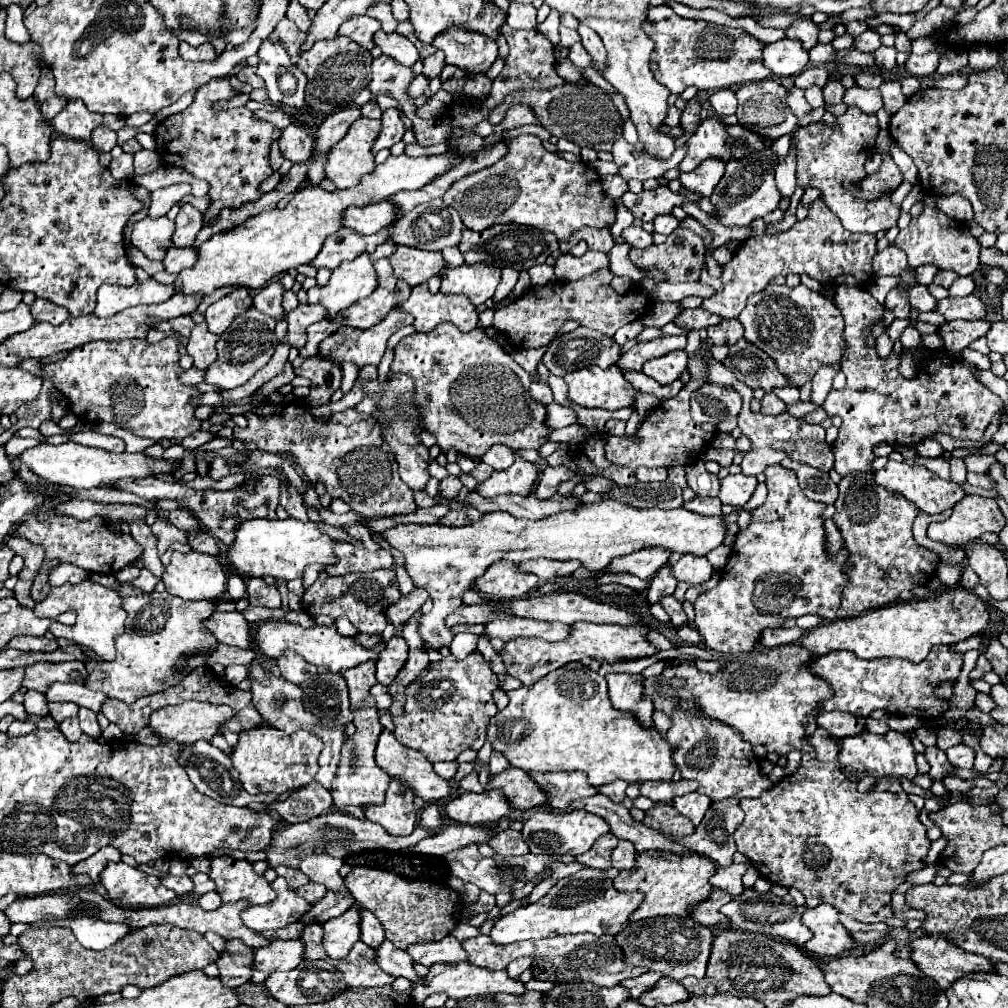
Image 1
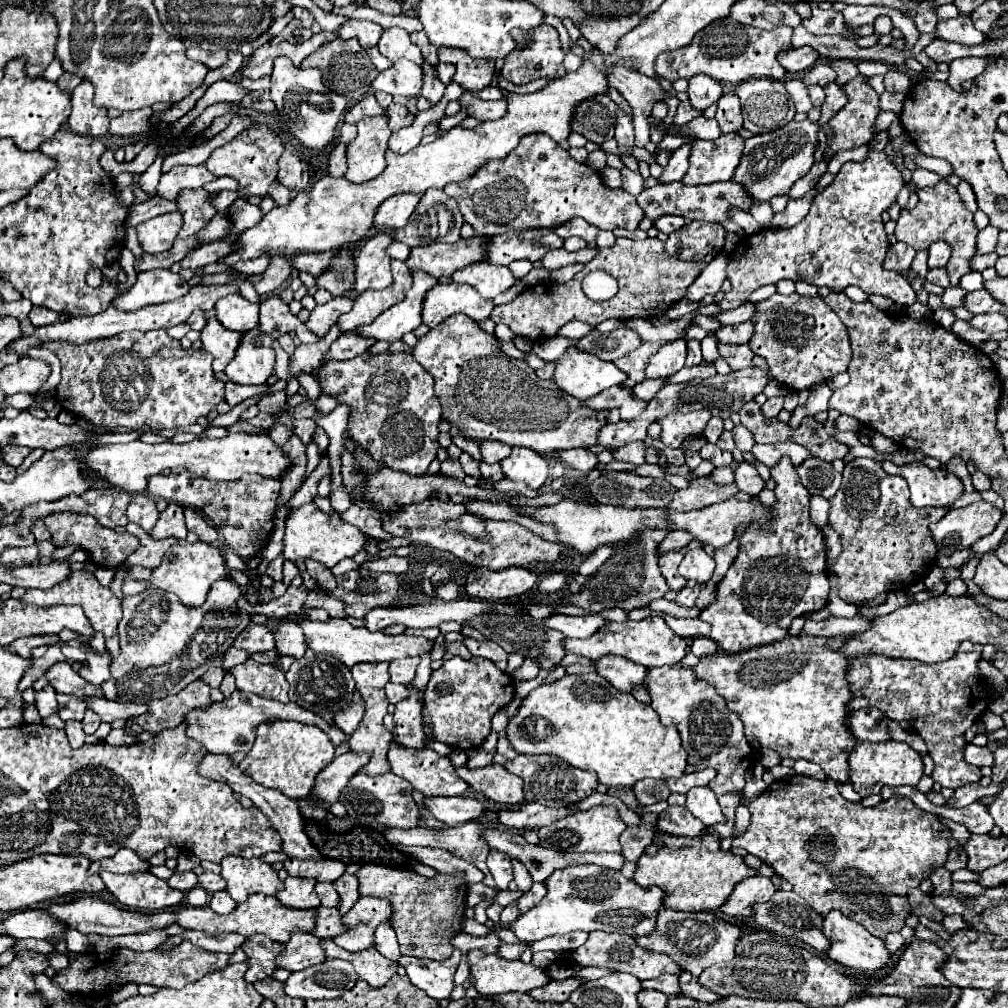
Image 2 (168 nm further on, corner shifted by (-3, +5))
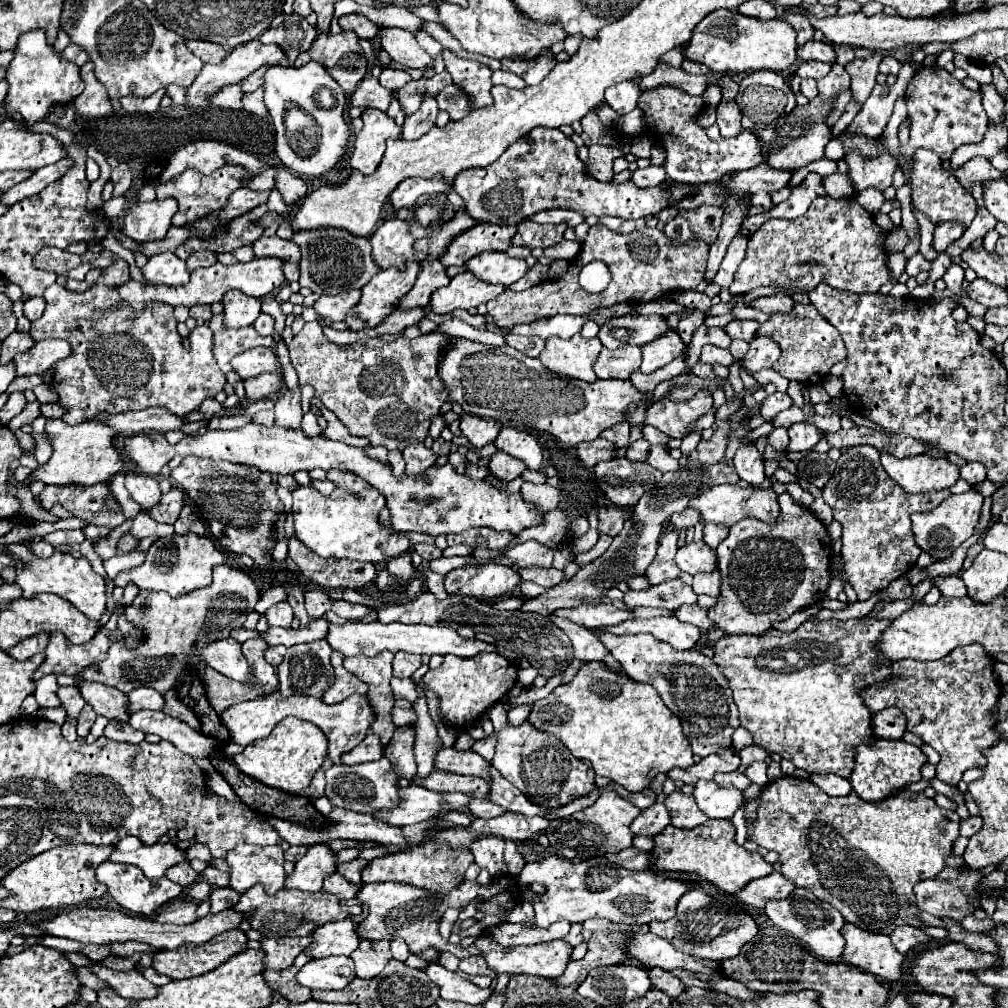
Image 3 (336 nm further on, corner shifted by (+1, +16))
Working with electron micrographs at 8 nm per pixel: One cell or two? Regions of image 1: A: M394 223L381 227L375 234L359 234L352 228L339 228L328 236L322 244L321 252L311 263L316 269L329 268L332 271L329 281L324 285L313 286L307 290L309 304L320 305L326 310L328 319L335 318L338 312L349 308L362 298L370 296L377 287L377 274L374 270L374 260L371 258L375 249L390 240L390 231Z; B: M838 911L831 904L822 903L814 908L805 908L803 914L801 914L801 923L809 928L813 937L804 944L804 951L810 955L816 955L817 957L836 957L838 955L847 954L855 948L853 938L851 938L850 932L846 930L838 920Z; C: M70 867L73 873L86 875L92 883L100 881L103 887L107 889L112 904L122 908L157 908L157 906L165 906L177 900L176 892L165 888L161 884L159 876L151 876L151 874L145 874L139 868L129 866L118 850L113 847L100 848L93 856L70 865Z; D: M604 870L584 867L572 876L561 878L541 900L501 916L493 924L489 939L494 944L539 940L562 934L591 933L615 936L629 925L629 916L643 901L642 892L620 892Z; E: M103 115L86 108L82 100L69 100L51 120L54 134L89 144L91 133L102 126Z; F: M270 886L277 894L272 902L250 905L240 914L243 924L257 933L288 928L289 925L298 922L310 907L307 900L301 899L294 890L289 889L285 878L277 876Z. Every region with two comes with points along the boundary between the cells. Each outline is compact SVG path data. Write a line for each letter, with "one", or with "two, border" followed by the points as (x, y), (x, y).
A: two, border (370, 256), (367, 253), (361, 253), (353, 259), (343, 261), (332, 271)
B: one
C: two, border (122, 860), (110, 861), (98, 874), (100, 880)
D: one
E: one
F: one

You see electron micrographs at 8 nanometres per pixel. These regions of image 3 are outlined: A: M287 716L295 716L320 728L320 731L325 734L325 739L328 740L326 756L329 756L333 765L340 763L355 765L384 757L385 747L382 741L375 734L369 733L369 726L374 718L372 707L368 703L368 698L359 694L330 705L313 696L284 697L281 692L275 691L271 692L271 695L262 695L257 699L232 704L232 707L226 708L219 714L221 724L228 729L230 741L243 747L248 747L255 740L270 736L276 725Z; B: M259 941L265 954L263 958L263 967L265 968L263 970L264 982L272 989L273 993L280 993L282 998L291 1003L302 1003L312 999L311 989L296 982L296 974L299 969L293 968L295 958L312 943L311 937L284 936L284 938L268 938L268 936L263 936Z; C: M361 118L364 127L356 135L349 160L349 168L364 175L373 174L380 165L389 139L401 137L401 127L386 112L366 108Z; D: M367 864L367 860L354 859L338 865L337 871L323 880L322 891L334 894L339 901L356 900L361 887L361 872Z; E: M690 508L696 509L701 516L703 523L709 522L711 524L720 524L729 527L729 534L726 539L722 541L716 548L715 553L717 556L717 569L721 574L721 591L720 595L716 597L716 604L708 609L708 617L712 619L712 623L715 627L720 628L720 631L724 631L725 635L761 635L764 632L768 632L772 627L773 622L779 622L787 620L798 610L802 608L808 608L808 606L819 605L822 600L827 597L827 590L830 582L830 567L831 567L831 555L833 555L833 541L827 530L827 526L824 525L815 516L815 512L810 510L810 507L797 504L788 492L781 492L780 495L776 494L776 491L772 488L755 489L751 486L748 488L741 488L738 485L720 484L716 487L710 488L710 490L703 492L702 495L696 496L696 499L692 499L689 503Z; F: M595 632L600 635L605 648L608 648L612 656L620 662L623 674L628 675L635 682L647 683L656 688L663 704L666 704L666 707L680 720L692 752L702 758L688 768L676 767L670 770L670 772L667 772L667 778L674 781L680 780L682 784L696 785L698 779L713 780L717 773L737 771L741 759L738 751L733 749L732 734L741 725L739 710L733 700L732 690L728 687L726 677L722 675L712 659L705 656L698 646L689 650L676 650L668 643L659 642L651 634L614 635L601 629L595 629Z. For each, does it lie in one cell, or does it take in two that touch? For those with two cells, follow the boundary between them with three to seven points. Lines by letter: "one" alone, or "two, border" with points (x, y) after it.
A: two, border (368, 732), (363, 739), (340, 758), (341, 762)
B: two, border (292, 967), (278, 969), (265, 969)
C: one
D: two, border (337, 870), (352, 883), (360, 885)
E: two, border (777, 495), (778, 514), (774, 521), (766, 523), (760, 519), (745, 518), (729, 527)
F: two, border (732, 749), (721, 748), (702, 758)

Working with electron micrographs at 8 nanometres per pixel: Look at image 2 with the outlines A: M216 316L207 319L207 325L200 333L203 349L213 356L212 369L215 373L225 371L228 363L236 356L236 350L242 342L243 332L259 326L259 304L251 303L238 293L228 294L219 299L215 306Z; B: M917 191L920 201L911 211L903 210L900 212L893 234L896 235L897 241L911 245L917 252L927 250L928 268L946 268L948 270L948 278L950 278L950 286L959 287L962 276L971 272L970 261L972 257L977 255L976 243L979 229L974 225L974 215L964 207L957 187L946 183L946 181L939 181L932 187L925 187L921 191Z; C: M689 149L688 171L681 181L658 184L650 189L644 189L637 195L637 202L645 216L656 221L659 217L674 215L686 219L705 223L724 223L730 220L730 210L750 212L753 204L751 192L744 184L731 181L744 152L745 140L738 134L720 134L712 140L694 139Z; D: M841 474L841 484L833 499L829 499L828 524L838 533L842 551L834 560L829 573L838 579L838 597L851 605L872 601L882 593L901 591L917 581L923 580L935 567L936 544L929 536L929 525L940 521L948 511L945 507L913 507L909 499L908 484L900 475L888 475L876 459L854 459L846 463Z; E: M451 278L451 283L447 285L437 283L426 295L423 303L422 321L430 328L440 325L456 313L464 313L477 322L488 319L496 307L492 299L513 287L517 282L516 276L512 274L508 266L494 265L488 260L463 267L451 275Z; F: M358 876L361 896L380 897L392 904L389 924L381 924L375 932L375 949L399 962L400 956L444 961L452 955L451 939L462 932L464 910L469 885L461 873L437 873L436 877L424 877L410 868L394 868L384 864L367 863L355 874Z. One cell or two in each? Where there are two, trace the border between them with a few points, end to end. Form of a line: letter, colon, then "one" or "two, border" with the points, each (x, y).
A: two, border (215, 316), (226, 328), (242, 332)
B: two, border (927, 249), (935, 240), (943, 239), (951, 247), (951, 254), (945, 264), (946, 267)
C: two, border (730, 180), (703, 183), (701, 185), (688, 185), (680, 182)
D: one
E: two, border (452, 282), (469, 284), (479, 294), (491, 299)
F: two, border (390, 923), (396, 935), (401, 955)

